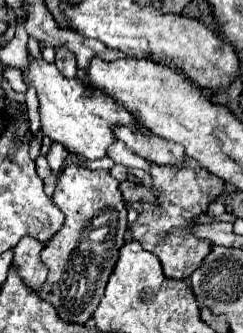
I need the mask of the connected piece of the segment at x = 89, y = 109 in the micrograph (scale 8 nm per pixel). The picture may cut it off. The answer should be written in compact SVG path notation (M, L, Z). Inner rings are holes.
M29 56L29 66L23 70L23 82L33 86L39 98L39 114L41 114L41 130L53 142L63 144L69 152L81 154L89 160L103 158L107 154L109 144L115 142L111 127L115 124L133 126L132 115L110 97L95 91L89 98L83 97L85 82L79 78L65 78L55 64L35 60Z

